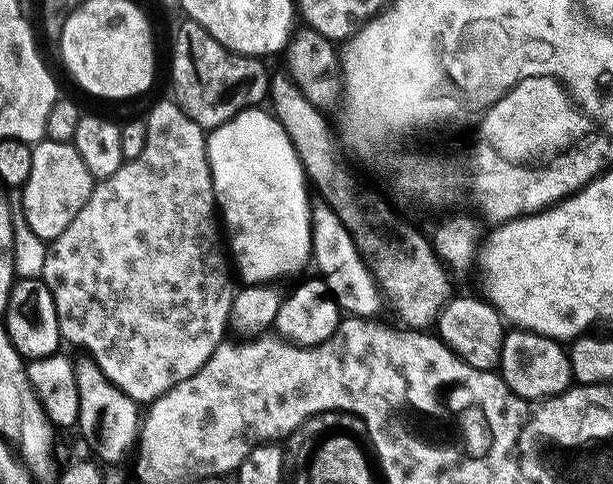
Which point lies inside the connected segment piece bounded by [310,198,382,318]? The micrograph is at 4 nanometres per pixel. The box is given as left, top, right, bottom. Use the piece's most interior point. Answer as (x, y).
(346, 273)

